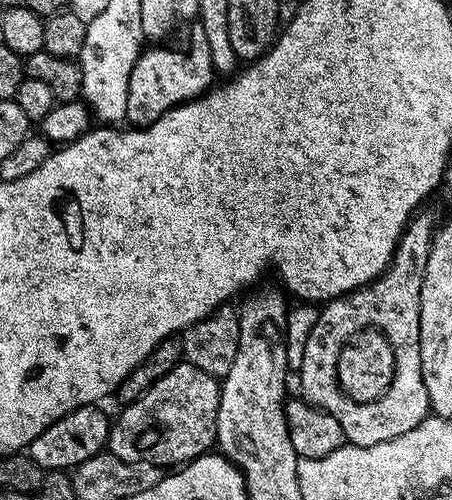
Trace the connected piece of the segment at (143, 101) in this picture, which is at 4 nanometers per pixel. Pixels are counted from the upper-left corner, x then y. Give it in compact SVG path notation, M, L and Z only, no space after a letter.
M164 44L153 46L156 46L153 50L145 49L141 53L140 59L130 72L130 88L126 92L124 118L132 121L129 123L136 128L149 126L175 106L207 94L213 85L214 71L208 46L197 44L190 47L185 54L180 50L167 50Z

